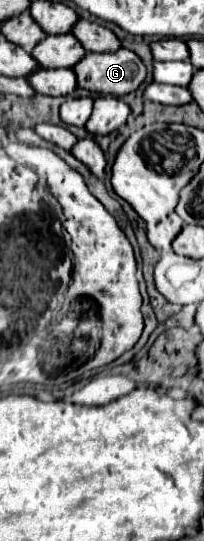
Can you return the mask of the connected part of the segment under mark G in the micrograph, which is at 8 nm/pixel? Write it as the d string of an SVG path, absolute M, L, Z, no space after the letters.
M118 49L116 53L86 53L72 71L78 87L116 97L136 91L146 77L146 67L130 49Z

